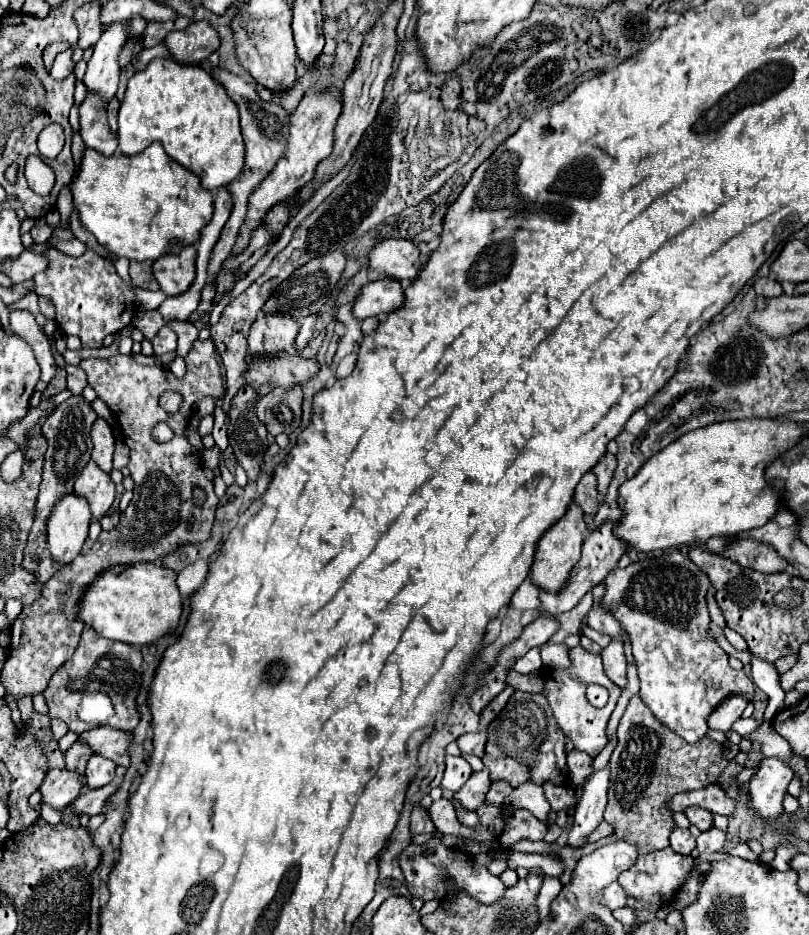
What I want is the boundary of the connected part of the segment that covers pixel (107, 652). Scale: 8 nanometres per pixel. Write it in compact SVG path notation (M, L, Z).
M85 628L81 634L81 642L75 650L75 656L71 660L67 660L67 664L53 674L47 690L43 692L47 706L49 706L49 718L63 720L69 726L69 730L77 732L77 734L81 734L83 730L89 730L91 724L81 722L77 716L79 700L85 692L99 690L99 692L109 694L109 698L113 700L113 706L115 706L113 728L131 732L131 730L135 730L135 726L139 722L135 698L137 698L139 684L141 684L141 672L143 672L143 658L141 658L139 648L123 644L123 642L107 640L107 638L99 636L93 628Z

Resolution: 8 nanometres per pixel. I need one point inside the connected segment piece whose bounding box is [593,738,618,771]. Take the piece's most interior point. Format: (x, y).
(601, 761)

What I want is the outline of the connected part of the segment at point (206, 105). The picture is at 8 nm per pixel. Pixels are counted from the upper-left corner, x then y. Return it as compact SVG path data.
M155 58L143 72L135 72L131 76L119 110L117 138L119 148L127 156L143 152L155 140L161 142L165 152L195 176L199 176L201 186L211 192L233 182L245 164L245 142L241 136L237 104L207 70L201 66L181 66L171 58Z

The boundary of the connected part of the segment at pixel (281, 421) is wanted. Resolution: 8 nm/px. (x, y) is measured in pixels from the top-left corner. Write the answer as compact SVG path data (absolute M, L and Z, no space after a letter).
M299 384L291 388L273 388L257 404L257 416L263 420L267 430L277 436L281 432L291 434L301 422L301 400L303 390Z

